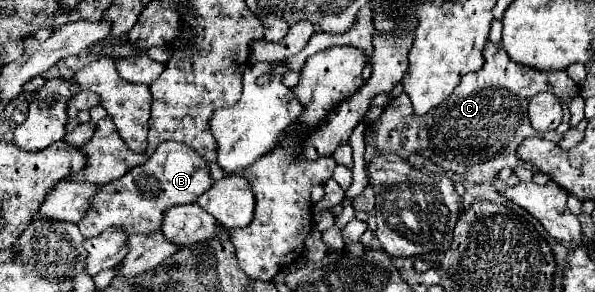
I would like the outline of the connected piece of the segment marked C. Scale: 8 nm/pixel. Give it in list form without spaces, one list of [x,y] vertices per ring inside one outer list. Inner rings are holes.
[[[487,44],[483,50],[485,64],[479,72],[463,76],[461,84],[455,92],[429,110],[423,116],[417,116],[411,108],[409,96],[403,92],[393,98],[391,104],[383,110],[377,122],[371,122],[365,130],[365,164],[369,168],[369,158],[373,154],[397,154],[399,158],[409,158],[411,154],[419,154],[433,164],[463,176],[469,182],[481,184],[491,182],[499,174],[501,168],[517,168],[523,162],[517,158],[517,146],[521,140],[529,136],[541,136],[551,142],[559,142],[567,132],[569,124],[569,102],[579,94],[579,86],[567,76],[565,70],[559,72],[539,72],[529,70],[513,62],[505,50],[497,44]],[[537,92],[551,92],[561,100],[563,106],[563,122],[557,130],[539,134],[533,130],[527,118],[527,104],[531,96]]]

